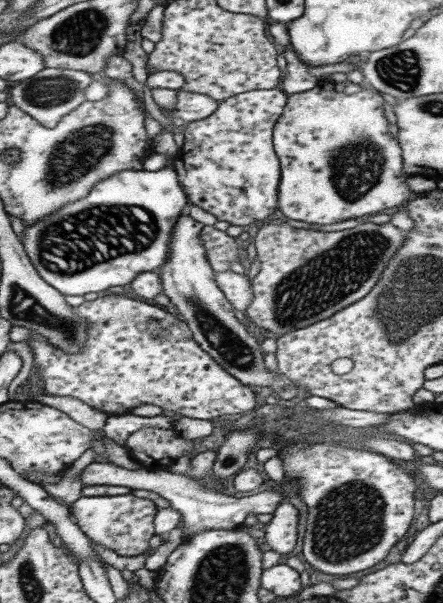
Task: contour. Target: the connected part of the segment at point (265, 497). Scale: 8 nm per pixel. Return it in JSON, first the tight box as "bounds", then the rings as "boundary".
{"bounds":[80,460,288,538],"boundary":[[[96,460],[81,471],[80,482],[87,486],[126,486],[137,490],[152,490],[171,502],[182,514],[183,538],[187,538],[207,530],[238,529],[245,522],[245,518],[253,514],[274,514],[288,497],[277,489],[266,490],[247,497],[235,497],[209,489],[205,485],[192,480],[182,474],[173,473],[167,469],[150,471],[149,469],[127,469],[113,461]]]}

